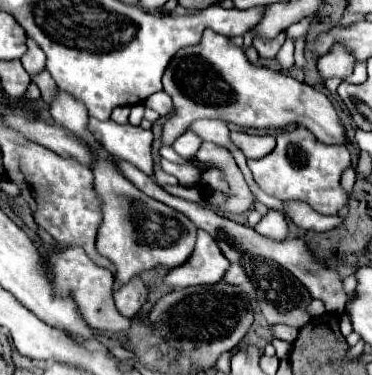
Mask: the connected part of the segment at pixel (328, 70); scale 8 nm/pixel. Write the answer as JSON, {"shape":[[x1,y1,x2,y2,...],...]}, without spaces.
{"shape":[[334,46,330,56,322,56,318,60,318,74,320,74,320,80,326,82,330,78,340,78,340,80,346,80,352,72,352,66,354,66,354,58,340,46]]}

